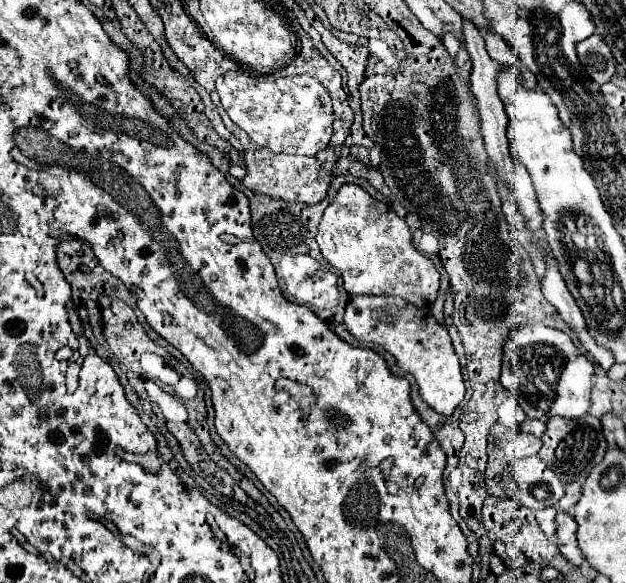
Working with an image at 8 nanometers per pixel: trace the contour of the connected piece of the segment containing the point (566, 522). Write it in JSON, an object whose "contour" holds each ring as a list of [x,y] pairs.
{"contour":[[[559,510],[557,516],[555,516],[555,524],[557,524],[557,546],[559,546],[561,554],[563,554],[571,564],[581,566],[583,554],[579,552],[577,538],[575,538],[575,532],[577,532],[577,522],[575,522],[575,518],[573,518],[569,512]]]}

